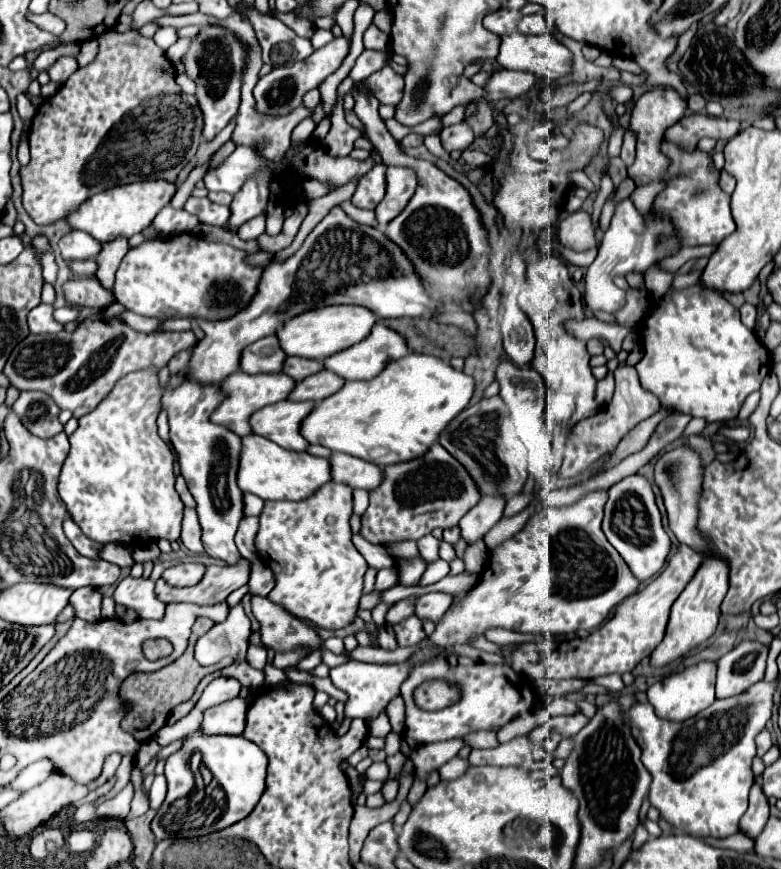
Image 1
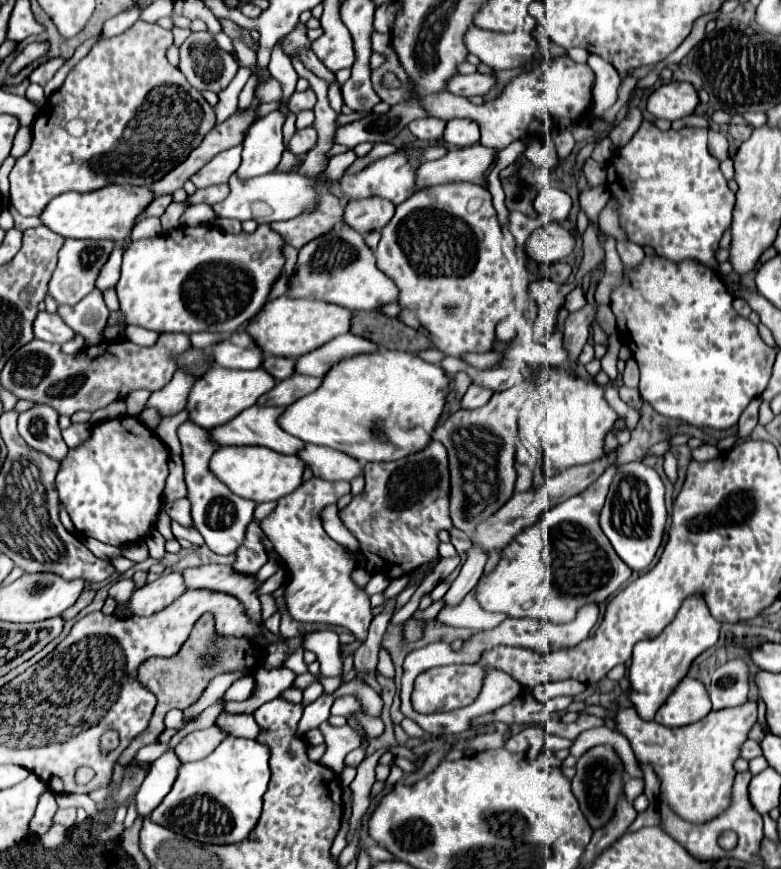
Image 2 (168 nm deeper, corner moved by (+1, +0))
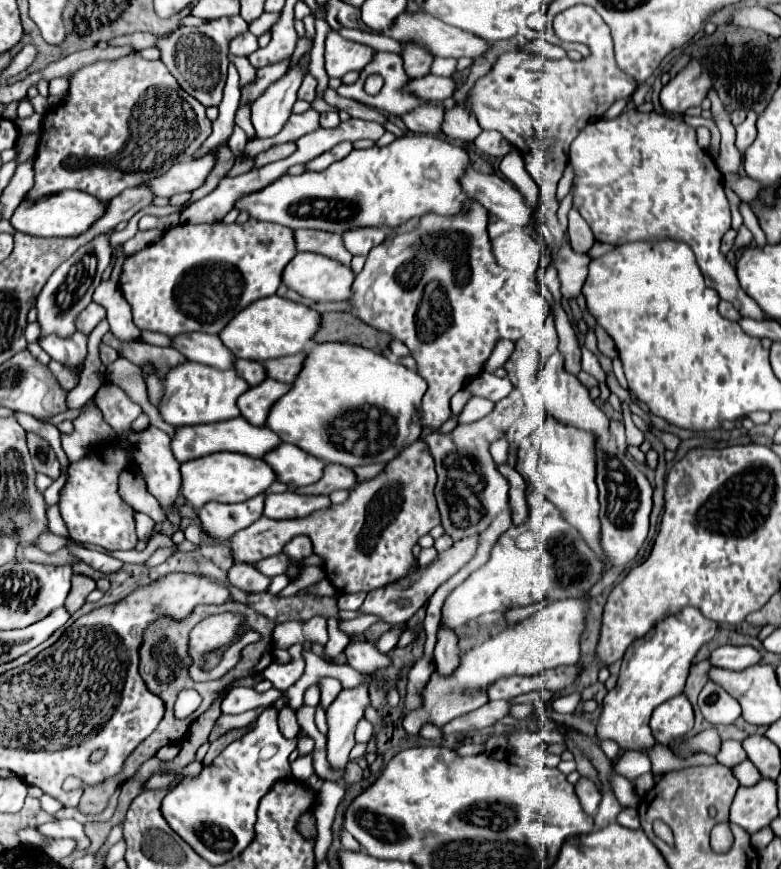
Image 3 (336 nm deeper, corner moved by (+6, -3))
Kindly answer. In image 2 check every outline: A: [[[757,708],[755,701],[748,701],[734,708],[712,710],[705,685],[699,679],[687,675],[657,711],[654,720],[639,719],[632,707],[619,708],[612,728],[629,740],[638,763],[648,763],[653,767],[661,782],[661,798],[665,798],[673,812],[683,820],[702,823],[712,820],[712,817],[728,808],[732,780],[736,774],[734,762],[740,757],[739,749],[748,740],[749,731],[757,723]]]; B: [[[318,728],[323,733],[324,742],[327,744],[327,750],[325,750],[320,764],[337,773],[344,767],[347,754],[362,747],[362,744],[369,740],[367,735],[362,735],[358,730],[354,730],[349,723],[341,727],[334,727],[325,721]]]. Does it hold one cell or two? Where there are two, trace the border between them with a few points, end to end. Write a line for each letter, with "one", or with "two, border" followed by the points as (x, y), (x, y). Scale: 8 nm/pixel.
A: two, border (711, 709), (702, 719), (681, 726), (665, 726), (654, 718)
B: one

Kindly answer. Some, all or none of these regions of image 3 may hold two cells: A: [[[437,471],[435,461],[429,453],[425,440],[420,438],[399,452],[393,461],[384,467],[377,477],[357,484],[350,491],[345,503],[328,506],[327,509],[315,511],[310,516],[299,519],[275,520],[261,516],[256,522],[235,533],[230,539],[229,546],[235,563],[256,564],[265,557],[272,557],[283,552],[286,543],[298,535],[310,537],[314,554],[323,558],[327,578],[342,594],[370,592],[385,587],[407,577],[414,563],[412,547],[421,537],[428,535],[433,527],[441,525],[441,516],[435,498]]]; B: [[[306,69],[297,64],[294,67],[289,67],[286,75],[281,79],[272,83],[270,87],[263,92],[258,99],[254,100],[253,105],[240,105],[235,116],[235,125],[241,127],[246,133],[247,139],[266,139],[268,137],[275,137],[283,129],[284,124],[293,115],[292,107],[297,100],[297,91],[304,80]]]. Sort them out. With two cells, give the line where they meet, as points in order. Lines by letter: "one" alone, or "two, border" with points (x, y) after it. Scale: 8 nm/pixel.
A: one
B: two, border (251, 106), (250, 121), (255, 136)

